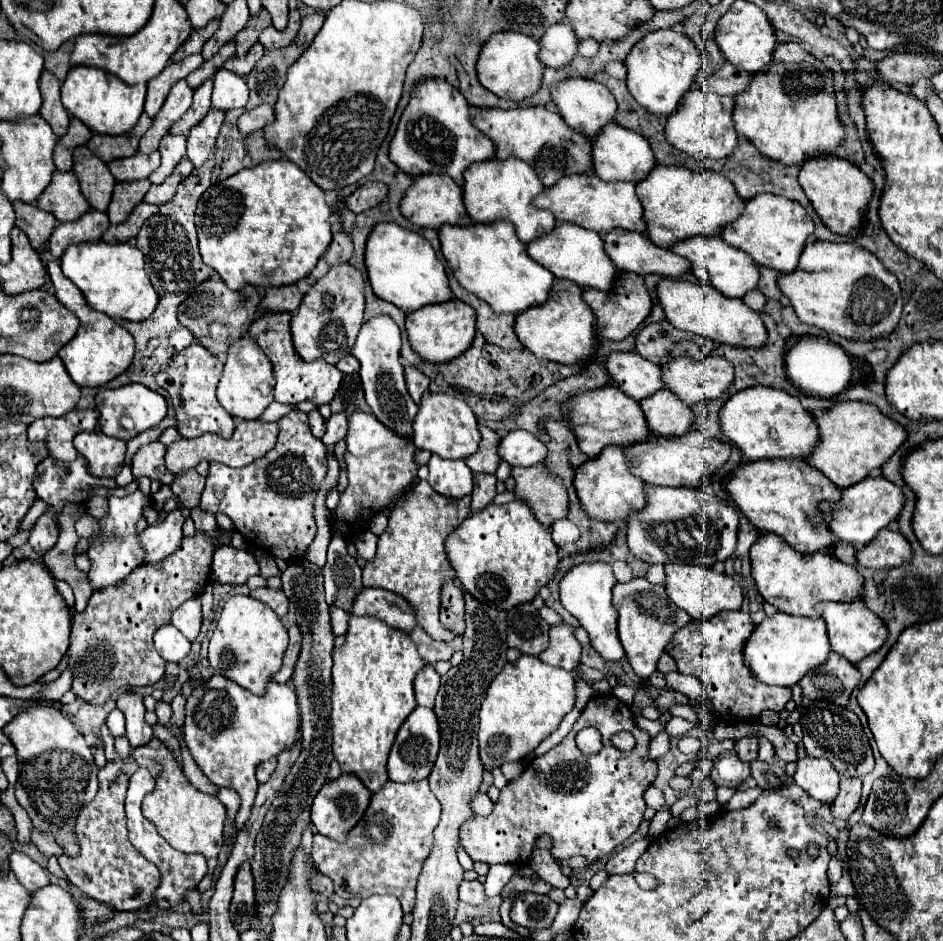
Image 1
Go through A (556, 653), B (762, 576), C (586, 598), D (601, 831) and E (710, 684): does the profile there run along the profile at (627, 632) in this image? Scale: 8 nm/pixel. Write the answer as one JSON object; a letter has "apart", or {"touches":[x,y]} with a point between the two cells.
{"A":"apart","B":"apart","C":{"touches":[617,620]},"D":"apart","E":{"touches":[679,629]}}

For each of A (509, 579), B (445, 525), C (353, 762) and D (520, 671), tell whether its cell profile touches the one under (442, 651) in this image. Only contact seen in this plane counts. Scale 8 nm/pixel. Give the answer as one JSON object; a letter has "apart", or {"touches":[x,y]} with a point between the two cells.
{"A":"apart","B":{"touches":[430,635]},"C":{"touches":[415,647]},"D":"apart"}

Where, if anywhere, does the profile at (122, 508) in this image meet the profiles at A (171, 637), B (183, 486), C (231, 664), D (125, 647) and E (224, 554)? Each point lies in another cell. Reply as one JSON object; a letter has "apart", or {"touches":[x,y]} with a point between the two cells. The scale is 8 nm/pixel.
{"A":"apart","B":"apart","C":"apart","D":{"touches":[121,578]},"E":"apart"}

